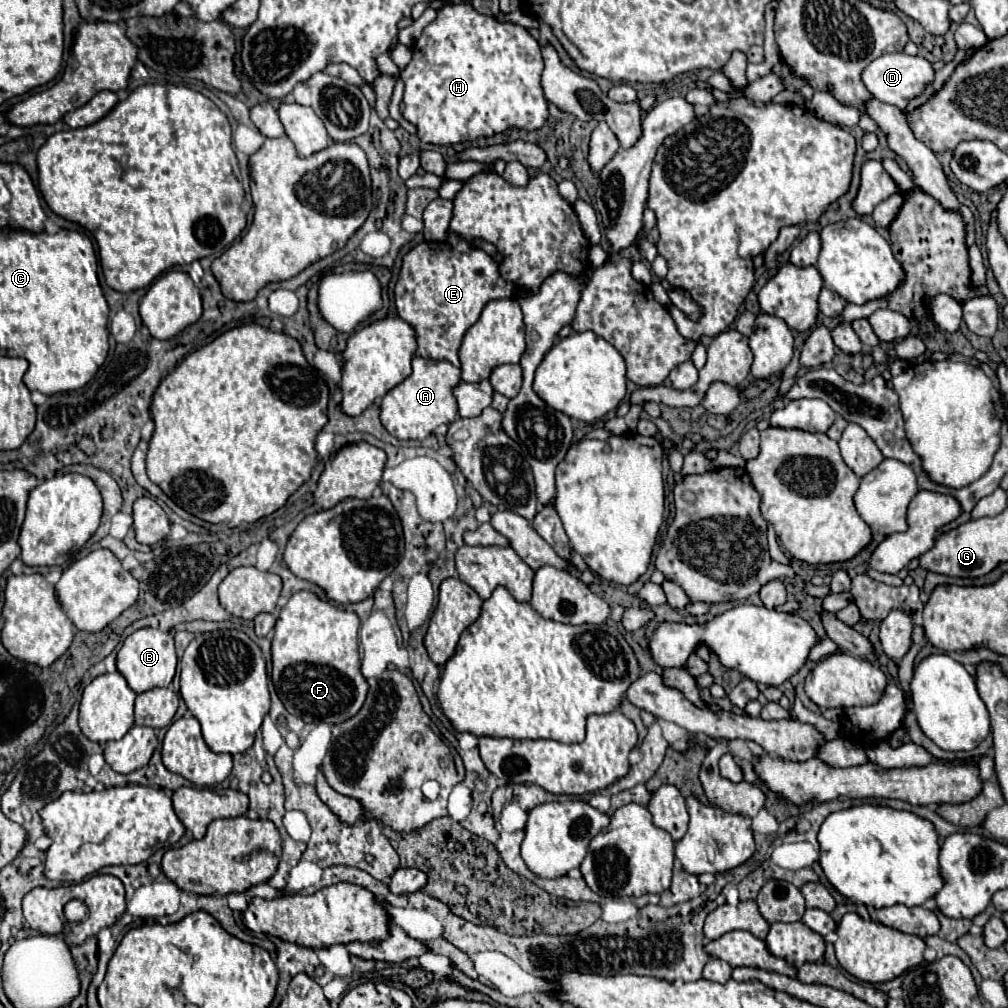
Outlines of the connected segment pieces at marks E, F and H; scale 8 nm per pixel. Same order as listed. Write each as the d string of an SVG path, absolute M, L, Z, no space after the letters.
M423 242L405 258L401 276L395 284L395 304L399 316L417 332L417 356L429 360L447 360L459 366L461 338L477 322L481 310L491 300L511 298L515 286L499 274L497 262L483 250L455 250L447 242Z
M301 590L293 594L287 602L287 606L281 610L277 624L275 624L275 636L273 636L273 684L277 690L277 696L285 704L287 712L301 718L303 722L327 722L327 724L339 724L353 714L357 714L365 702L369 684L361 674L361 660L359 660L359 616L355 612L347 612L331 602L321 600L317 594Z
M471 4L443 6L437 20L423 28L423 34L413 48L411 62L401 70L401 80L405 84L403 118L417 126L417 136L423 142L437 146L465 144L501 134L507 128L527 132L539 130L549 118L549 106L541 90L541 72L543 58L539 42L527 32L527 28L503 24L493 16L477 14Z

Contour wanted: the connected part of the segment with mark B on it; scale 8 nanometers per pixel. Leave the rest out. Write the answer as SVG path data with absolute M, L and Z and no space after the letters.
M141 628L125 638L121 650L117 652L117 670L125 676L127 684L133 692L141 694L157 686L169 686L175 676L177 654L171 632L163 632L159 628Z

